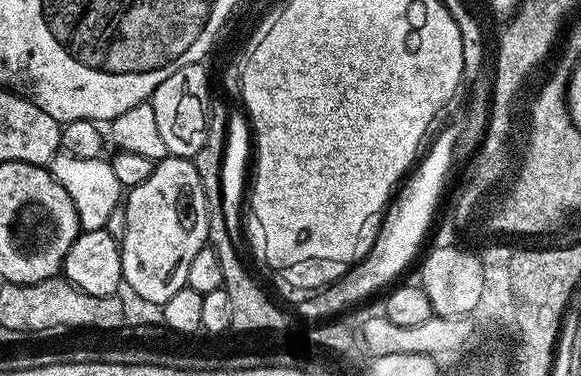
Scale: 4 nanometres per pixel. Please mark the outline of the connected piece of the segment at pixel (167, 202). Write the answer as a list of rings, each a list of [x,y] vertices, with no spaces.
[[[171,154],[164,157],[153,167],[150,178],[146,178],[146,182],[142,182],[138,186],[134,186],[127,193],[126,199],[122,204],[126,212],[126,236],[120,241],[120,257],[122,258],[122,274],[124,280],[134,288],[135,293],[139,297],[146,298],[149,302],[156,304],[165,304],[166,301],[178,294],[178,290],[186,287],[188,279],[186,273],[190,271],[190,261],[193,260],[194,254],[198,254],[198,250],[202,250],[209,243],[208,239],[208,211],[206,210],[206,194],[202,194],[202,182],[198,179],[198,170],[195,163],[191,159],[182,156],[173,156]]]

